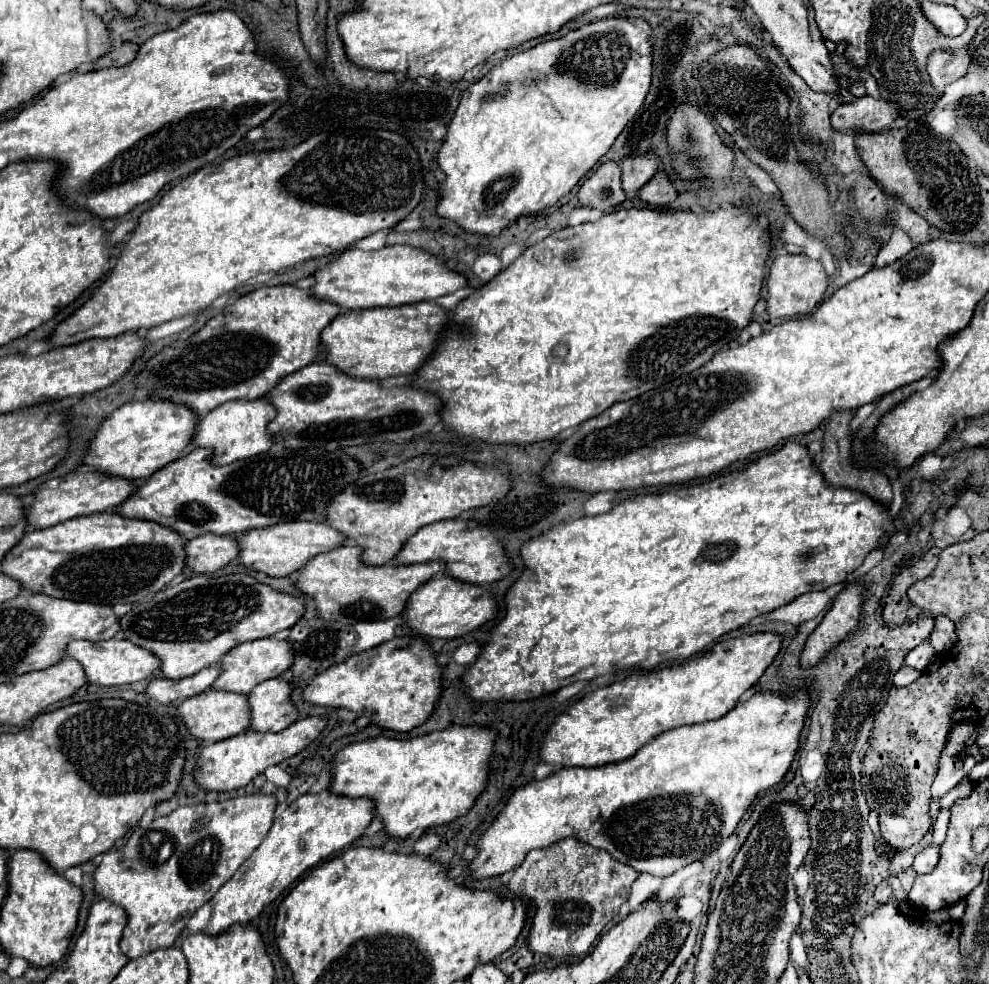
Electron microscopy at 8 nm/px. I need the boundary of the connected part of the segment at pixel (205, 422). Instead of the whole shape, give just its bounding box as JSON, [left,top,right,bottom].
[190,399,274,467]

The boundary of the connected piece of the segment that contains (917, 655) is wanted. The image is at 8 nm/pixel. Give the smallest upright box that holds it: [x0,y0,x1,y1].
[904,641,936,671]

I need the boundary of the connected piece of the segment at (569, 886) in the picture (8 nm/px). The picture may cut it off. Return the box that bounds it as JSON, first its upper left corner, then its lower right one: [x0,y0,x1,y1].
[506,837,638,963]

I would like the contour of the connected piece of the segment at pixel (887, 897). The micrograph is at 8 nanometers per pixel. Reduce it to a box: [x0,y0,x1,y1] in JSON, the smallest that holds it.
[874,883,894,903]

